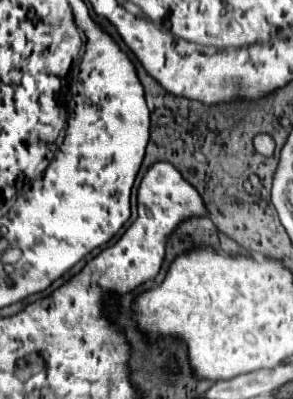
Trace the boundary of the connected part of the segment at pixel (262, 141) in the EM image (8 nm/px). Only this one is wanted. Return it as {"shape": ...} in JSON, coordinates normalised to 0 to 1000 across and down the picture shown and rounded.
{"shape":[[[884,336],[884,341],[870,346],[870,376],[877,376],[884,386],[898,386],[898,391],[932,391],[932,381],[939,381],[939,356],[932,356],[932,346],[911,341],[911,336]]]}

